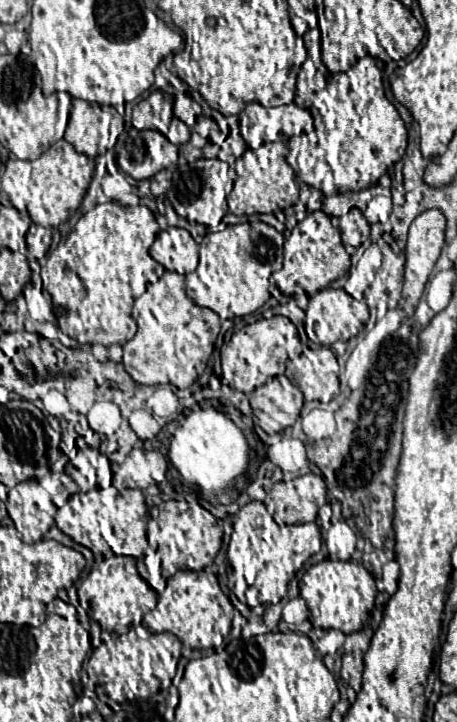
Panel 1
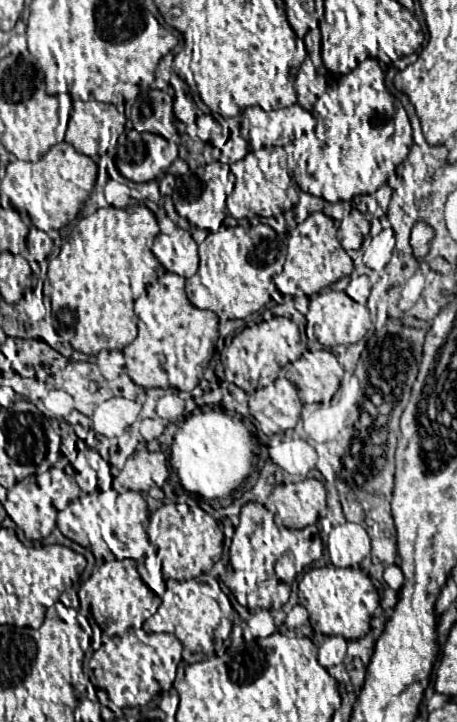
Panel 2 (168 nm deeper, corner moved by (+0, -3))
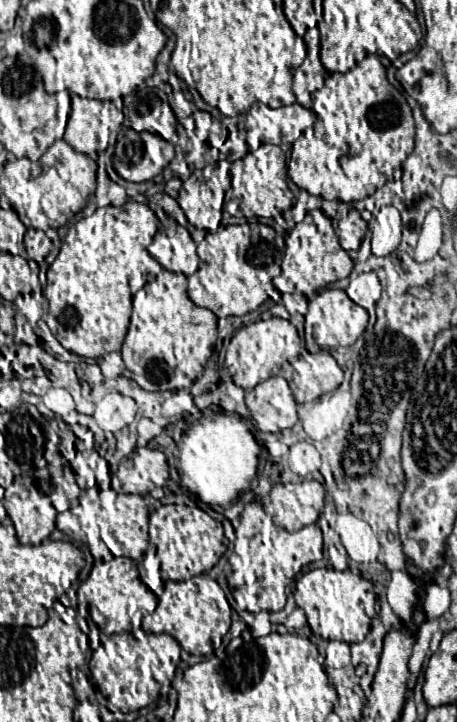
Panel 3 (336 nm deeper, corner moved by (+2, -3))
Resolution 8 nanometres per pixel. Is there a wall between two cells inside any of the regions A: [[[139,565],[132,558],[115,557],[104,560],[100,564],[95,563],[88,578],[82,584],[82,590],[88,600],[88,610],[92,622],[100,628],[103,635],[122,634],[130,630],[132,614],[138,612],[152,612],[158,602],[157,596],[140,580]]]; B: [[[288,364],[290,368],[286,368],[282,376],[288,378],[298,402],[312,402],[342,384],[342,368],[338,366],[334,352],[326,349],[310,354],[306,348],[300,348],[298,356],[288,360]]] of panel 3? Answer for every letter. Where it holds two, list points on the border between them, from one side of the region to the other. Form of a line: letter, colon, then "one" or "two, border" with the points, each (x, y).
A: one
B: one

